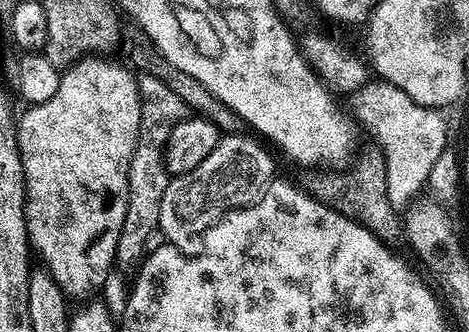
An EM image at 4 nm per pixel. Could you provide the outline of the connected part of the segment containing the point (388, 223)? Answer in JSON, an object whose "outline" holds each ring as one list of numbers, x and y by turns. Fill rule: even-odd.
{"outline":[[374,153,363,159,349,174,320,173,323,175,313,187,313,193,326,206,369,228,369,232,373,232,378,238,392,240,391,238,397,237,398,234,400,237,401,218,391,209,391,194,387,191,387,161,383,159,382,153]]}

